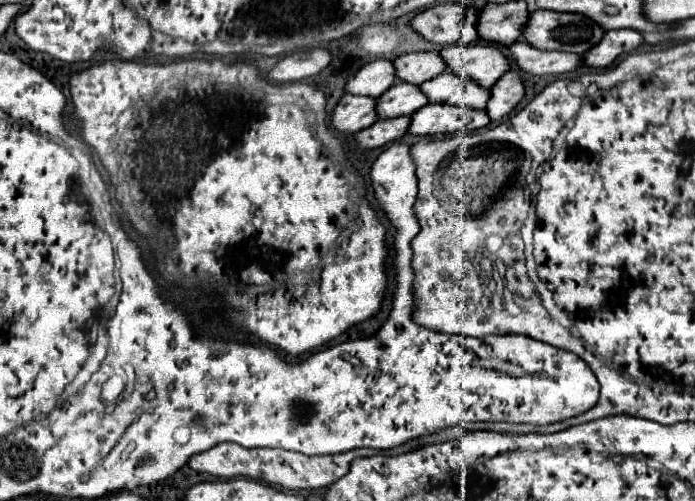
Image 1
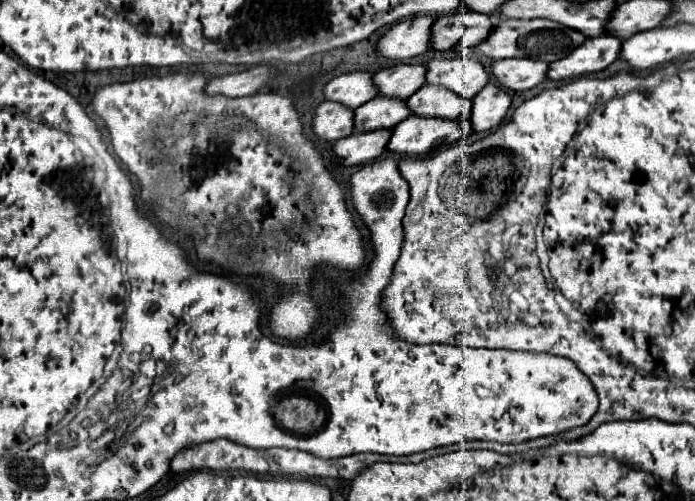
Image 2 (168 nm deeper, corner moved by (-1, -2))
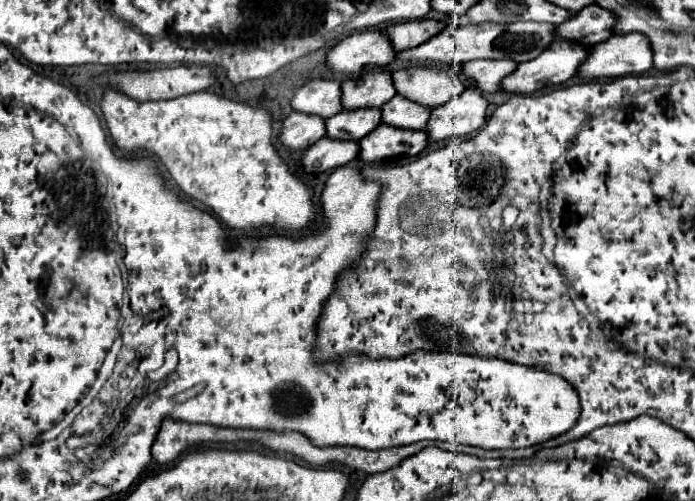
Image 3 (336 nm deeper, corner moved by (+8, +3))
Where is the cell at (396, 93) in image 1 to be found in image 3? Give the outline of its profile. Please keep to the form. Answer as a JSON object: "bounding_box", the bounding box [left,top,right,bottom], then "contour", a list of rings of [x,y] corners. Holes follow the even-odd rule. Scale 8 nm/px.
{"bounding_box":[325,109,381,139],"contour":[[[353,109],[325,119],[327,137],[335,139],[363,139],[381,121],[381,109]]]}

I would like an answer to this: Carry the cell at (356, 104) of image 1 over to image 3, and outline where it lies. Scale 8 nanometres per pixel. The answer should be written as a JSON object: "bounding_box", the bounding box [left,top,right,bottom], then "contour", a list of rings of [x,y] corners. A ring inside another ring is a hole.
{"bounding_box":[281,111,325,149],"contour":[[[293,111],[281,129],[281,143],[291,149],[307,149],[315,141],[325,137],[325,121],[321,117],[309,117],[309,113]]]}

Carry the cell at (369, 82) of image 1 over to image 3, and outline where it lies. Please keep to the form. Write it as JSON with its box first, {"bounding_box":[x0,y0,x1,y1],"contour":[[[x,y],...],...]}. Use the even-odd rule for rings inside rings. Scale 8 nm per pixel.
{"bounding_box":[291,79,341,117],"contour":[[[311,79],[291,101],[295,111],[333,117],[341,113],[341,81],[339,79]]]}

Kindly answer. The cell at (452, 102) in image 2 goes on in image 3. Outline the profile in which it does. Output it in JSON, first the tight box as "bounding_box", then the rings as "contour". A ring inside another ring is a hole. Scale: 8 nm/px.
{"bounding_box":[381,97,433,129],"contour":[[[393,97],[381,107],[381,123],[399,127],[399,129],[425,129],[433,109],[425,109],[425,105],[417,105],[413,101],[405,101],[403,97]]]}

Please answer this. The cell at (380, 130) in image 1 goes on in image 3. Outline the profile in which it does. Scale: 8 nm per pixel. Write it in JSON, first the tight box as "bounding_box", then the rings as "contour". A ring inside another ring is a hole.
{"bounding_box":[303,137,359,173],"contour":[[[331,137],[319,139],[303,155],[307,173],[321,173],[347,165],[359,157],[359,141],[337,141]]]}

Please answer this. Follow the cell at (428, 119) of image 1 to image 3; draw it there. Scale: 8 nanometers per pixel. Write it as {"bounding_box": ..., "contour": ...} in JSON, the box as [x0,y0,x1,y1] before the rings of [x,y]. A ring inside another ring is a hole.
{"bounding_box":[359,125,429,161],"contour":[[[379,125],[373,133],[361,139],[359,157],[363,161],[385,161],[391,157],[415,157],[429,143],[425,131],[409,133],[409,129],[389,129],[389,125]]]}

